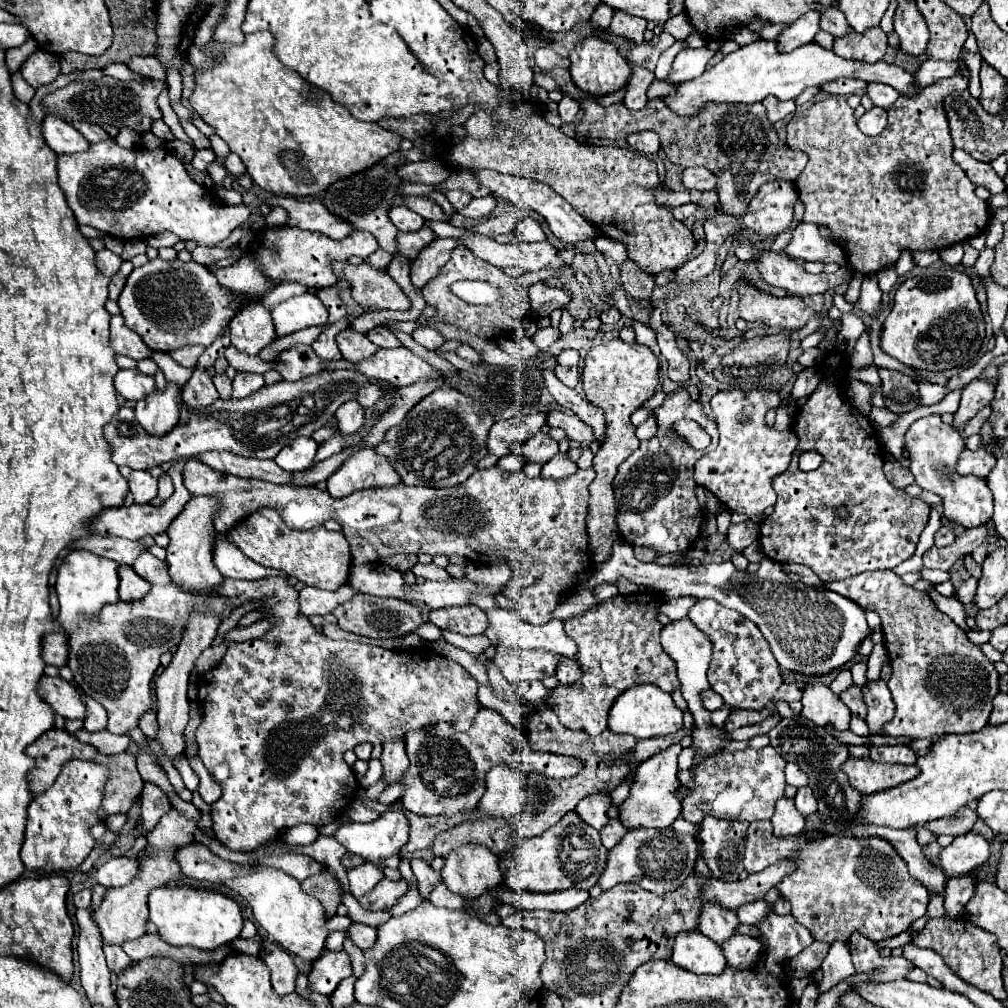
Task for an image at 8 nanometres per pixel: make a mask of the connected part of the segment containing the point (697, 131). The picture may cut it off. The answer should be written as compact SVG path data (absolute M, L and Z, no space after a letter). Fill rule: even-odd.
M594 99L580 101L584 109L584 117L576 127L578 135L598 137L598 139L626 139L630 133L640 131L656 131L660 137L660 147L666 157L680 167L702 165L710 169L718 181L716 191L726 215L742 217L748 213L748 205L756 195L758 187L772 179L796 181L802 173L808 157L804 153L790 149L784 141L778 139L774 125L766 117L766 109L762 103L756 105L708 105L700 117L692 121L684 121L676 117L662 99L652 99L640 113L632 113L624 107L624 103L614 103L610 107L602 107Z

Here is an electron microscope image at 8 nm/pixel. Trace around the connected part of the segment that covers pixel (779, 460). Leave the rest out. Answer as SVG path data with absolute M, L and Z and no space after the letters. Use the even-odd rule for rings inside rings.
M776 389L718 391L710 401L720 429L720 443L712 453L700 457L694 469L694 479L700 487L712 491L732 513L752 517L776 503L772 479L788 469L798 445L798 437L794 433L782 433L766 427L764 423L766 411L778 409L780 401L782 397Z

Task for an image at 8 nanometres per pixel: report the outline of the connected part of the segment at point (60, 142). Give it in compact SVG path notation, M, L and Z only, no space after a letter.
M46 117L42 123L42 133L48 143L58 155L68 155L68 153L80 153L90 147L90 143L70 125L58 119Z

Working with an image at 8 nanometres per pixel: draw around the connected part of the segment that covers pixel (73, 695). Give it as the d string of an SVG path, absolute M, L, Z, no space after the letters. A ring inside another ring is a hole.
M44 675L38 683L38 695L62 717L66 719L84 719L86 707L80 701L78 691L64 681L62 677L48 677Z

